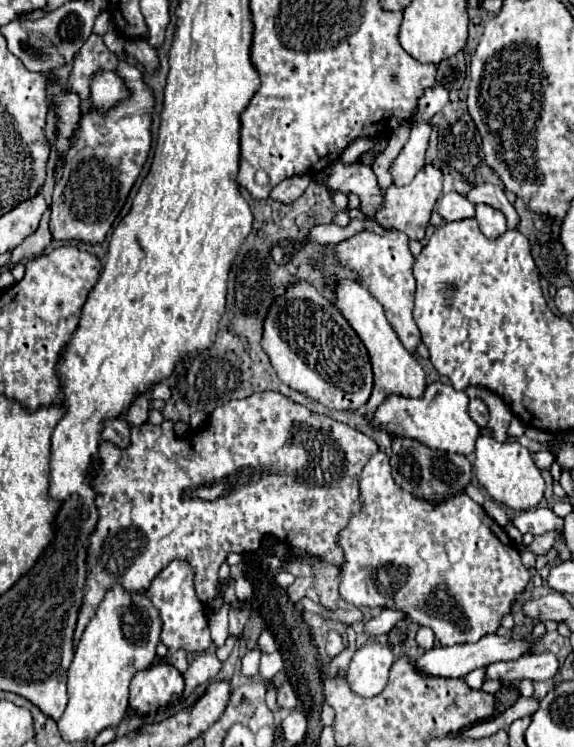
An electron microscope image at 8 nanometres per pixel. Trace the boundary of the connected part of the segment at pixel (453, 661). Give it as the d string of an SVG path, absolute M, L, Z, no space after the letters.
M488 634L484 638L480 638L474 644L456 644L456 646L434 646L432 650L424 652L422 656L418 656L412 664L414 668L424 674L424 676L434 676L434 678L466 678L468 672L476 670L476 668L486 668L492 662L500 662L500 660L516 660L522 654L528 652L528 644L524 640L512 640L512 638L504 638L498 634Z

